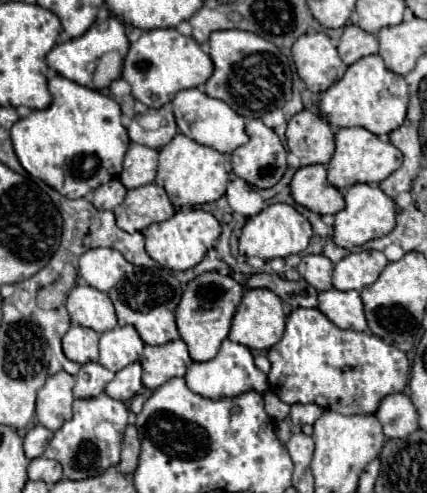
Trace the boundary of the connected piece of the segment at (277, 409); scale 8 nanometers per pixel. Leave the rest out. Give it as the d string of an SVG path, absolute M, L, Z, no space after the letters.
M266 391L266 393L264 393L264 407L266 407L266 413L268 413L270 417L274 417L276 421L286 419L286 415L290 413L290 405L282 403L272 391Z

